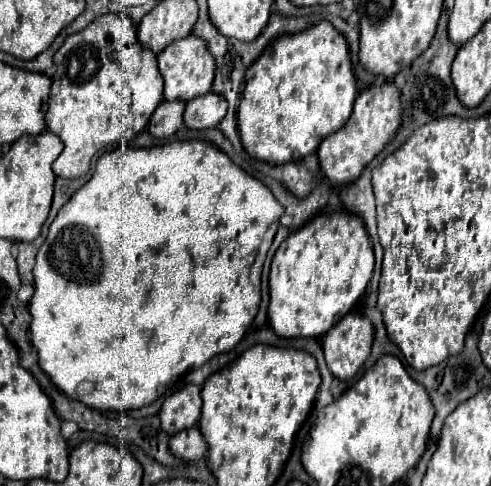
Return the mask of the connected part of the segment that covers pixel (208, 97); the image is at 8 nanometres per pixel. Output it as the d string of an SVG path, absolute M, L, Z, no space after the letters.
M207 92L205 96L187 102L183 122L189 130L215 128L225 114L227 114L227 100L223 100L223 96L215 92Z

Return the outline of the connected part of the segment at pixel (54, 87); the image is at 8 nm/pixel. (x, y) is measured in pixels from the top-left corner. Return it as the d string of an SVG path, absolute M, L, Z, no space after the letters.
M99 16L99 20L93 20L85 30L71 34L55 54L55 68L57 72L51 84L45 122L47 130L57 134L65 144L63 152L53 162L53 172L59 178L79 178L87 174L91 158L101 148L111 144L123 145L123 142L129 142L133 136L143 132L153 110L163 100L163 78L157 68L157 56L137 42L135 26L125 16Z

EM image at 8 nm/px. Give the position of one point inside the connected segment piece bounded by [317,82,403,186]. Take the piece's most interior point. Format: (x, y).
(376, 117)

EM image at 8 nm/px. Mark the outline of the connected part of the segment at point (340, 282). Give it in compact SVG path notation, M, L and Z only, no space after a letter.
M321 214L277 248L269 276L269 324L283 338L319 338L327 334L361 298L375 268L369 234L359 216Z

